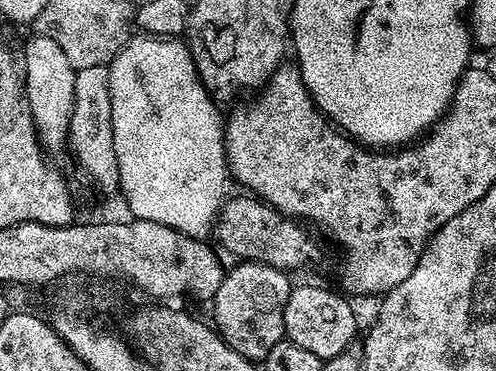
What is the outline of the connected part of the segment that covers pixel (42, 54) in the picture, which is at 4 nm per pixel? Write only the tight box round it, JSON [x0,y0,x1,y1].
[22,34,76,152]

